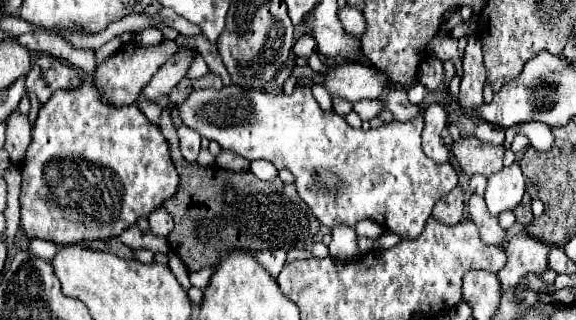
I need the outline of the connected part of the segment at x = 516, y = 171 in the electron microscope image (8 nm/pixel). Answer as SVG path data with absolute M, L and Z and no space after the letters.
M515 161L511 167L503 167L487 179L485 203L493 217L503 211L513 211L525 193L525 181L521 175L521 167Z

